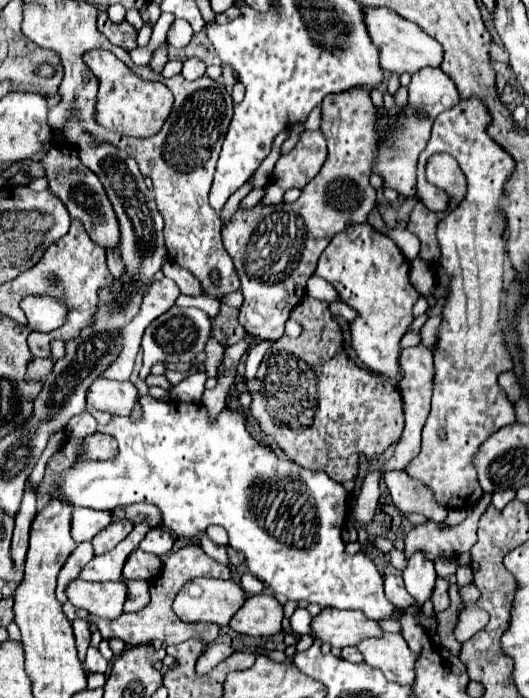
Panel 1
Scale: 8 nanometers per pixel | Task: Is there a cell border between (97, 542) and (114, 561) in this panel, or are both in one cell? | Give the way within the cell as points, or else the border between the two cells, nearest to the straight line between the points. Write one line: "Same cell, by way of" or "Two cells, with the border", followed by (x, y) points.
Two cells, with the border (95, 556), (104, 555), (104, 553), (114, 549), (120, 541), (123, 541), (130, 534), (134, 524)

